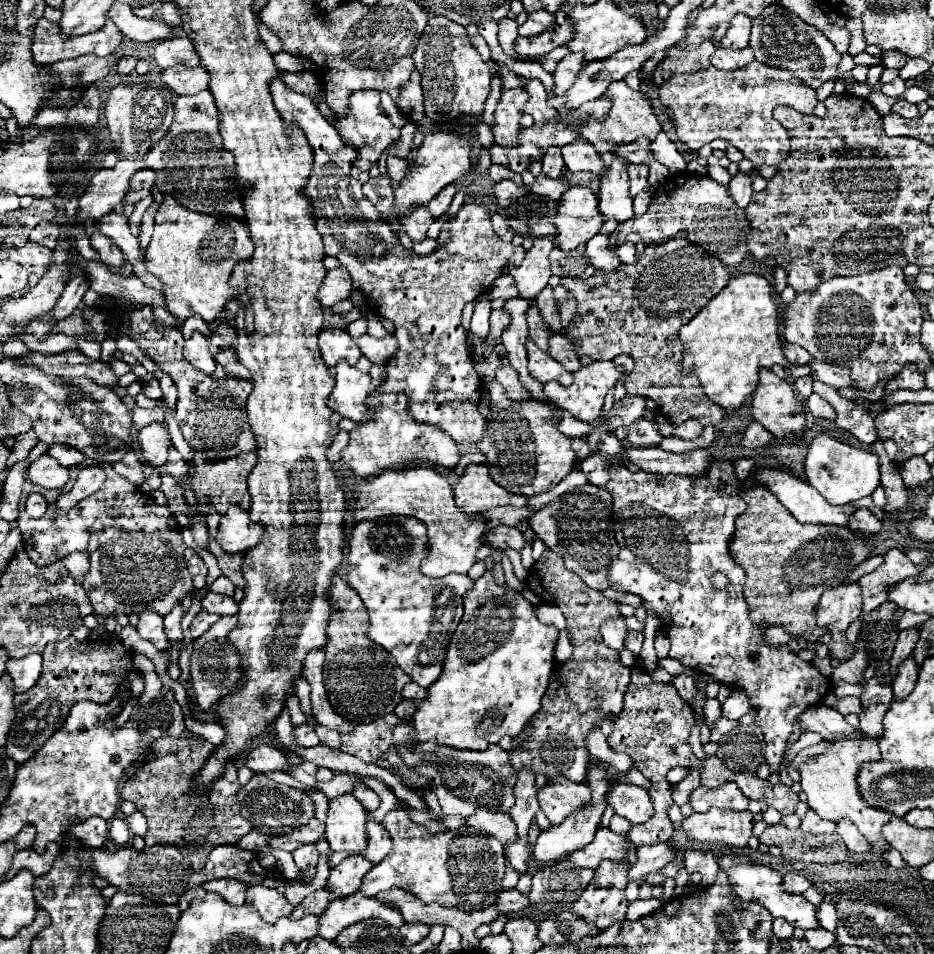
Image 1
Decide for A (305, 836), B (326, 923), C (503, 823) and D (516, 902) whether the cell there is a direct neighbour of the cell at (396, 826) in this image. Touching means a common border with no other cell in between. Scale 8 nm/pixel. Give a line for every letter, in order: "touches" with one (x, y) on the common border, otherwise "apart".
A: apart
B: touches (364, 895)
C: touches (485, 833)
D: touches (496, 896)

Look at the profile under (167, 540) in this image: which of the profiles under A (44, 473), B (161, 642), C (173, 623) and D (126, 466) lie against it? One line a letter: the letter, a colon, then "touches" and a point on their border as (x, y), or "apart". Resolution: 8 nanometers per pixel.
A: touches (40, 486)
B: touches (152, 609)
C: touches (171, 608)
D: touches (127, 479)

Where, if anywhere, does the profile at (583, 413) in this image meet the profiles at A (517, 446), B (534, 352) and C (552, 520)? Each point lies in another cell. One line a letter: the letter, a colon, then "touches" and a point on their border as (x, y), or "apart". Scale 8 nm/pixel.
A: touches (554, 405)
B: touches (559, 381)
C: apart

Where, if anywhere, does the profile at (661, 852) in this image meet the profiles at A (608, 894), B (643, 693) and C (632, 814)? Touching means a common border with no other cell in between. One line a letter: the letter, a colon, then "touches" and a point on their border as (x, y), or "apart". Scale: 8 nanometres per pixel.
A: touches (627, 872)
B: touches (654, 843)
C: apart

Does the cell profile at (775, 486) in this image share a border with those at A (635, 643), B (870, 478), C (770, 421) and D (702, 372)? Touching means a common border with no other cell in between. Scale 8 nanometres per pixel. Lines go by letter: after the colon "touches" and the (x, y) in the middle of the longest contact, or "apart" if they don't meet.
A: apart
B: touches (825, 498)
C: apart
D: apart

